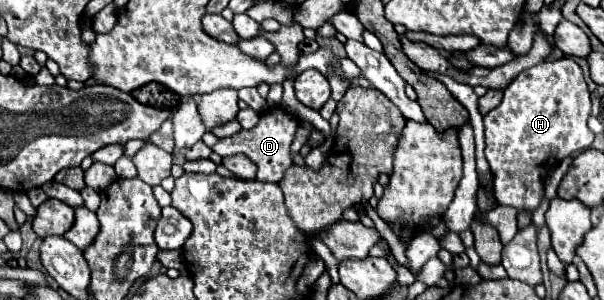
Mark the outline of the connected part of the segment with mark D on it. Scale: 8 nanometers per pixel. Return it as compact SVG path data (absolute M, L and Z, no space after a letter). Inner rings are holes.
M272 107L262 113L262 117L254 129L242 129L240 133L236 133L232 137L220 139L212 147L212 151L218 153L220 157L230 157L230 155L242 153L250 161L256 163L256 167L258 167L256 179L258 181L278 183L284 177L286 169L290 167L290 143L294 139L296 129L298 129L298 119L292 113L288 113L284 107Z

